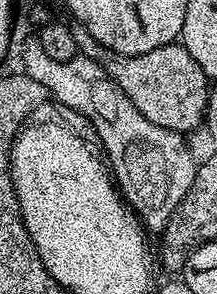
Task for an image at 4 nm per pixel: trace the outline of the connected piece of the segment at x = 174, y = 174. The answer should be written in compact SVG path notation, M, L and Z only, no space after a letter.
M29 40L21 50L20 69L27 76L31 76L31 80L39 80L39 84L50 95L53 93L67 109L78 110L93 125L93 130L105 149L104 157L121 197L125 199L129 209L140 218L146 231L161 232L177 205L187 196L199 165L198 159L193 159L193 154L185 143L186 139L173 130L159 128L159 124L151 124L151 120L147 120L147 116L143 116L143 112L139 112L139 108L135 108L135 104L127 100L125 93L114 84L111 75L99 64L95 64L95 60L75 56L71 60L60 62L47 56L47 52L43 52L36 40Z

